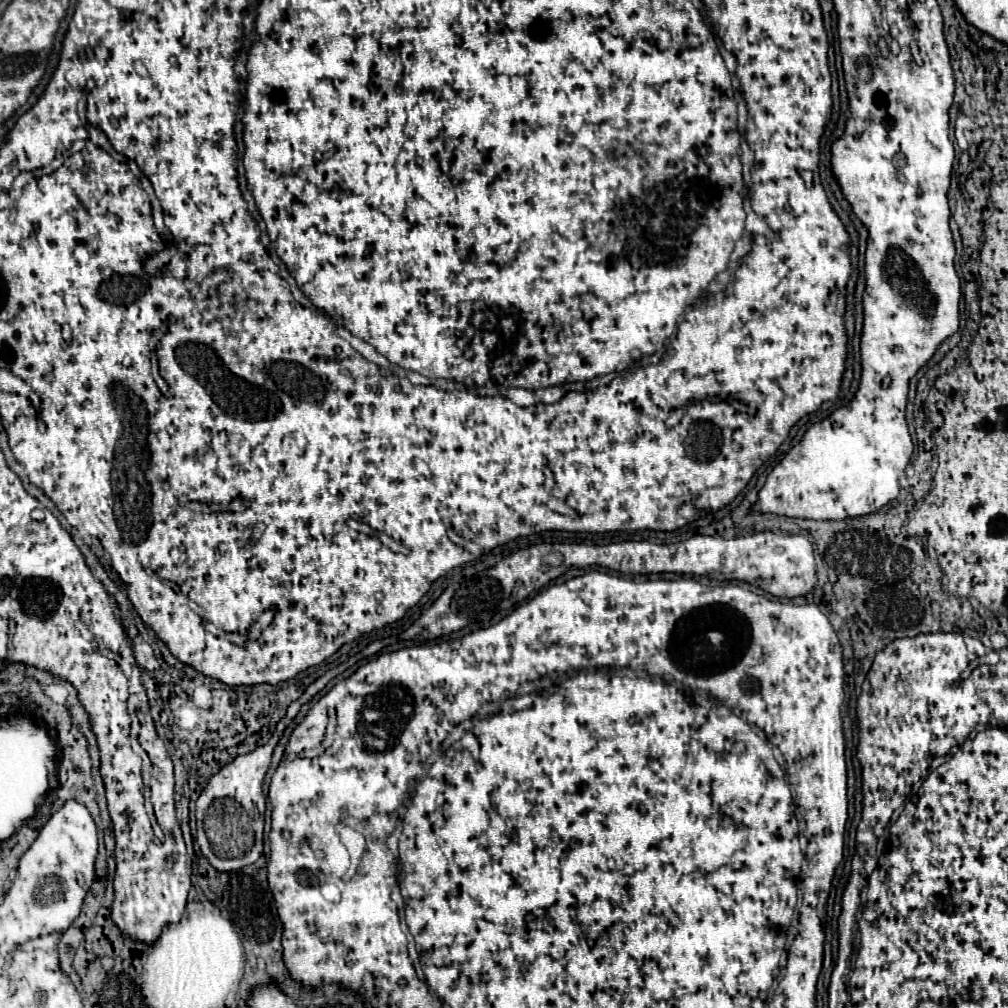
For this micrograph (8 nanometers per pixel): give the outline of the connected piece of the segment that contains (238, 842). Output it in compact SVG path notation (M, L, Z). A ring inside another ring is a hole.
M318 680L306 688L306 692L290 704L286 716L278 722L276 732L272 738L264 744L258 746L254 752L236 756L230 764L226 764L218 774L210 778L206 788L202 790L200 798L196 800L196 842L200 844L202 854L210 860L210 864L220 870L220 872L230 872L230 870L240 870L244 866L254 864L262 856L262 830L264 830L264 794L262 794L262 782L266 776L266 770L270 766L272 750L278 744L282 732L286 726L294 720L298 714L300 706L306 704L310 698L314 698L322 688L326 686L326 680ZM226 800L234 800L236 804L226 804Z

